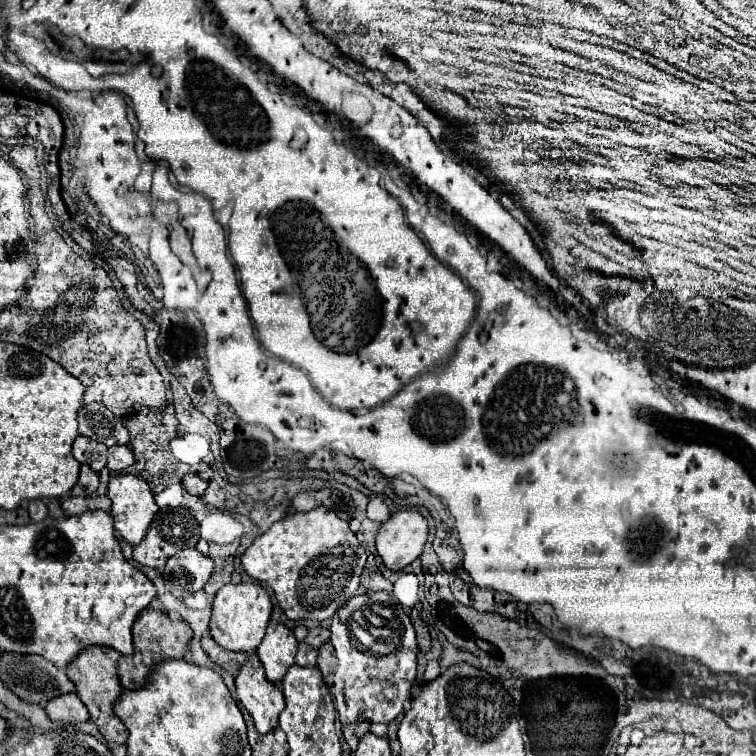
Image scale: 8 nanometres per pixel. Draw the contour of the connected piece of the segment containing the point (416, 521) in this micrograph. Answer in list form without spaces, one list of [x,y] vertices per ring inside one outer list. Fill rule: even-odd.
[[[418,511],[392,513],[376,535],[376,551],[386,569],[400,571],[420,557],[428,539],[428,521]]]

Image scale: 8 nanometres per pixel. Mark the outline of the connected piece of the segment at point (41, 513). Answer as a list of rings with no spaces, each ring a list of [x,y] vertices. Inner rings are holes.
[[[32,499],[28,503],[28,513],[32,517],[32,521],[42,521],[46,515],[48,515],[48,509],[46,509],[46,503],[42,499]]]

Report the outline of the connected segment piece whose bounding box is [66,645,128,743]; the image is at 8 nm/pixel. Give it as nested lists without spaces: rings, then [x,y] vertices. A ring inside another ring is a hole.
[[[90,645],[86,649],[82,649],[66,667],[66,673],[70,675],[70,679],[76,685],[76,693],[82,699],[82,703],[86,705],[90,719],[98,725],[98,731],[104,735],[106,741],[114,741],[114,743],[126,743],[128,739],[128,731],[124,727],[124,723],[114,715],[112,705],[114,701],[120,697],[122,693],[122,685],[120,679],[116,675],[116,661],[122,655],[116,649],[110,647],[102,647],[102,645]]]

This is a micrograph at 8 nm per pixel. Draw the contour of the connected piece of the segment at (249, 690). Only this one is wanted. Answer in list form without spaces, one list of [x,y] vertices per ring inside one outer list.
[[[250,653],[248,661],[240,667],[236,677],[236,695],[252,715],[260,733],[268,733],[278,727],[278,715],[284,709],[284,693],[266,679],[256,653]]]

